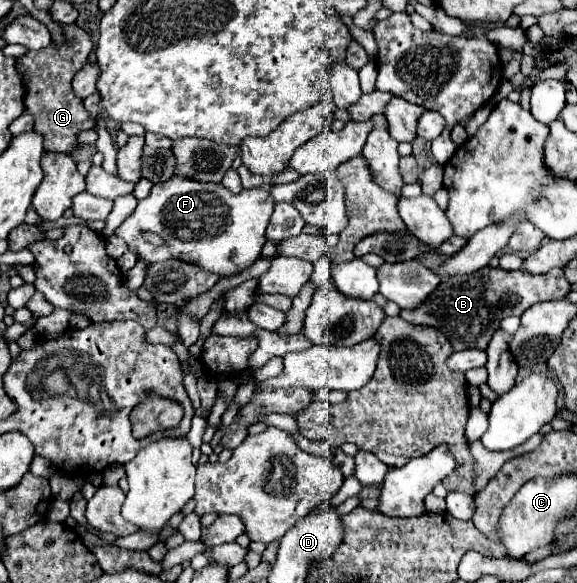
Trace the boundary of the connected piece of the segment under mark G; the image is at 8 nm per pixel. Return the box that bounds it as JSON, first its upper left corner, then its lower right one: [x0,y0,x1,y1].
[18,25,94,155]

